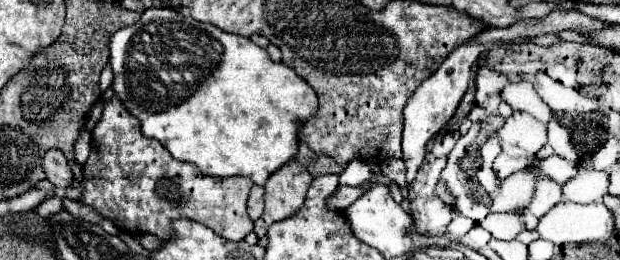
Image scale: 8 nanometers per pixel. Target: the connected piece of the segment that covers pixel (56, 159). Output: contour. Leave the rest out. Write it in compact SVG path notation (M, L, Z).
M51 149L45 159L43 159L43 169L47 173L47 179L61 189L71 187L73 183L73 171L69 167L69 161L65 159L65 155L59 149Z

